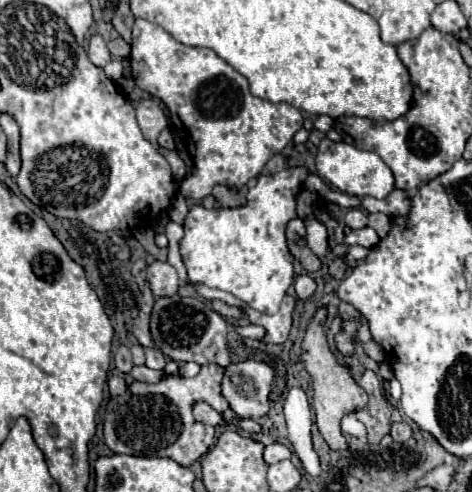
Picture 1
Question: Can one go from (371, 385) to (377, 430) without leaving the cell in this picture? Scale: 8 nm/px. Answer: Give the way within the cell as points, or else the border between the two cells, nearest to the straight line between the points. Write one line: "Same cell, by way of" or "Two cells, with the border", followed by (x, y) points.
Same cell, by way of (382, 426)

